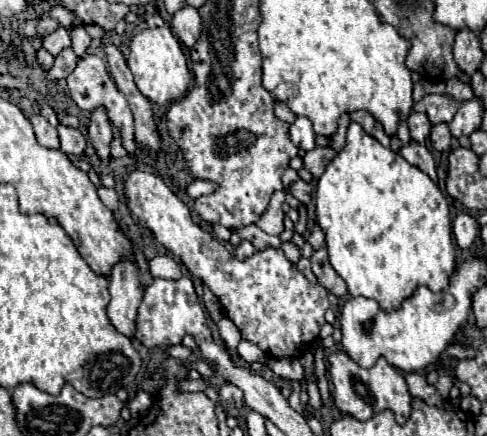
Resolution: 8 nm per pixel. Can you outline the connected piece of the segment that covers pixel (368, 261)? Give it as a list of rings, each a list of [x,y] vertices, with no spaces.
[[[350,123],[344,151],[336,155],[318,179],[316,219],[326,235],[330,263],[346,281],[350,297],[370,297],[380,303],[382,311],[392,311],[420,285],[434,293],[448,289],[456,269],[456,243],[446,197],[426,173],[404,161],[400,153],[382,147],[374,137],[366,135],[358,123]]]

